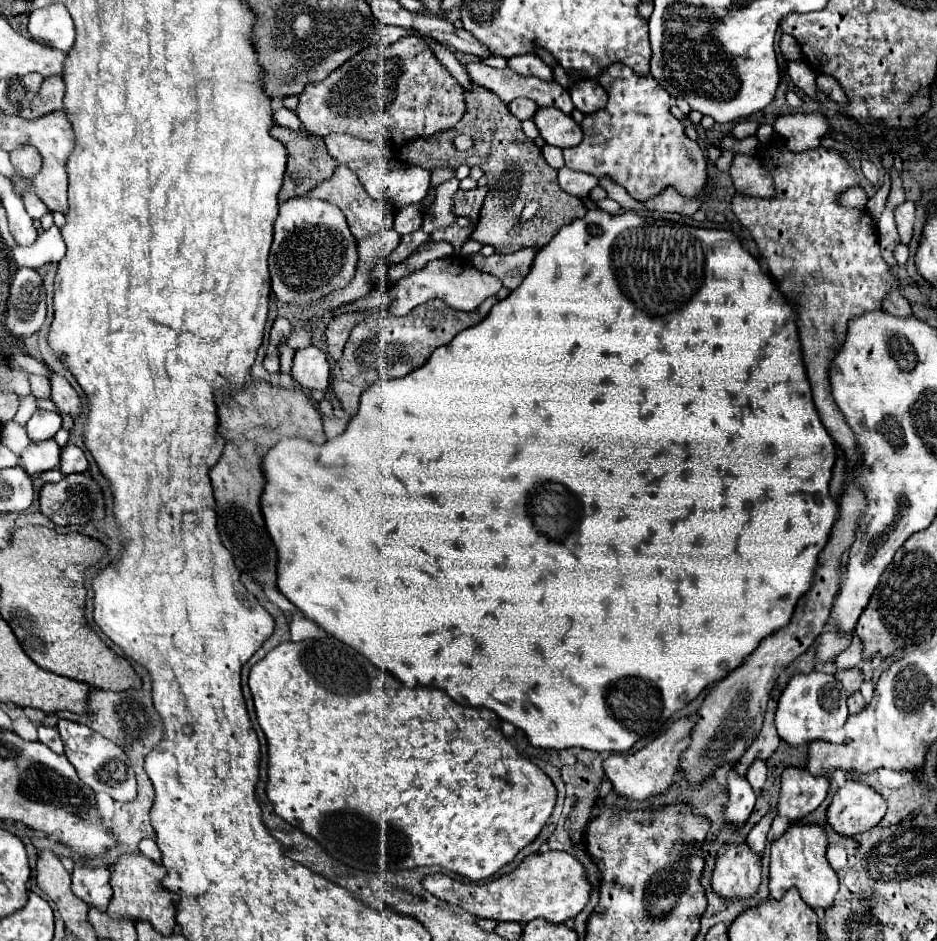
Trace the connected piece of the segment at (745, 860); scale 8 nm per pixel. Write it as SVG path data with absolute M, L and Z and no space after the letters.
M725 843L717 853L711 885L727 899L751 897L761 883L761 857L747 843Z

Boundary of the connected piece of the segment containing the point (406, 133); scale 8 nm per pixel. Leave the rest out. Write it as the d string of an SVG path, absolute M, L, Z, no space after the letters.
M405 35L393 45L375 45L359 51L325 81L307 85L299 95L295 113L313 135L347 133L399 151L413 139L433 137L455 127L465 115L465 95L461 85L433 55L427 41L419 35Z

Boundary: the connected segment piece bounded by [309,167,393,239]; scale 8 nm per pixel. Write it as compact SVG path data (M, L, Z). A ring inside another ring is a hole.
M337 167L335 175L331 179L323 181L321 185L317 185L309 195L325 199L325 201L337 205L343 211L343 215L347 217L349 229L351 229L355 239L363 239L363 237L369 237L369 235L375 235L375 233L379 233L383 229L391 229L393 227L393 213L387 209L385 203L371 199L363 191L363 187L359 187L357 175L353 171L339 171L339 167Z

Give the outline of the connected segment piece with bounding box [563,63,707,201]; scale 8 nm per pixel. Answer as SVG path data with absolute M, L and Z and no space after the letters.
M619 63L611 65L605 73L599 75L599 85L603 85L603 89L607 91L609 101L607 101L605 109L585 117L585 121L581 125L583 141L577 147L563 149L565 167L569 167L573 171L583 171L583 173L589 173L595 177L607 175L615 183L625 187L627 193L637 201L655 197L667 185L673 185L683 195L689 195L689 197L697 195L707 179L705 155L703 155L701 147L697 145L697 141L691 141L685 137L683 125L679 123L679 119L675 119L669 113L669 107L671 107L669 93L651 75L645 75L645 77L635 75L631 69L627 69L625 65L619 65Z

